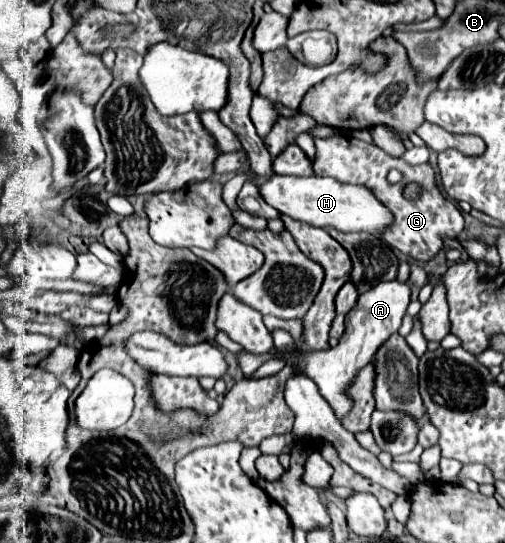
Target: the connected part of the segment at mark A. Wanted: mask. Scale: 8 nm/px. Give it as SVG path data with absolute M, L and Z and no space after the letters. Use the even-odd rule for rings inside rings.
M381 281L375 287L371 287L367 293L361 293L357 299L357 305L347 313L347 323L345 323L345 333L339 339L339 343L331 349L325 351L307 351L301 355L291 355L287 357L287 363L299 365L307 377L311 377L321 395L329 401L329 405L335 409L337 419L347 415L351 409L351 399L343 393L347 385L351 385L353 377L361 367L365 367L379 347L401 327L401 319L405 315L405 309L409 305L409 285L401 281Z

